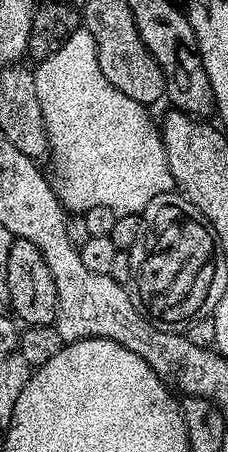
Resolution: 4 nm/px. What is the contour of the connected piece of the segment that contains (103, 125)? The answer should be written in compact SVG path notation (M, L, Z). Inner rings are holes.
M86 30L71 32L54 54L38 61L34 73L37 102L41 102L41 114L47 127L49 161L55 167L53 187L64 209L86 210L93 206L109 206L116 216L133 216L142 213L143 208L157 198L157 194L176 187L156 121L155 124L151 121L147 113L150 111L144 105L121 94L117 86L103 77L92 34Z

